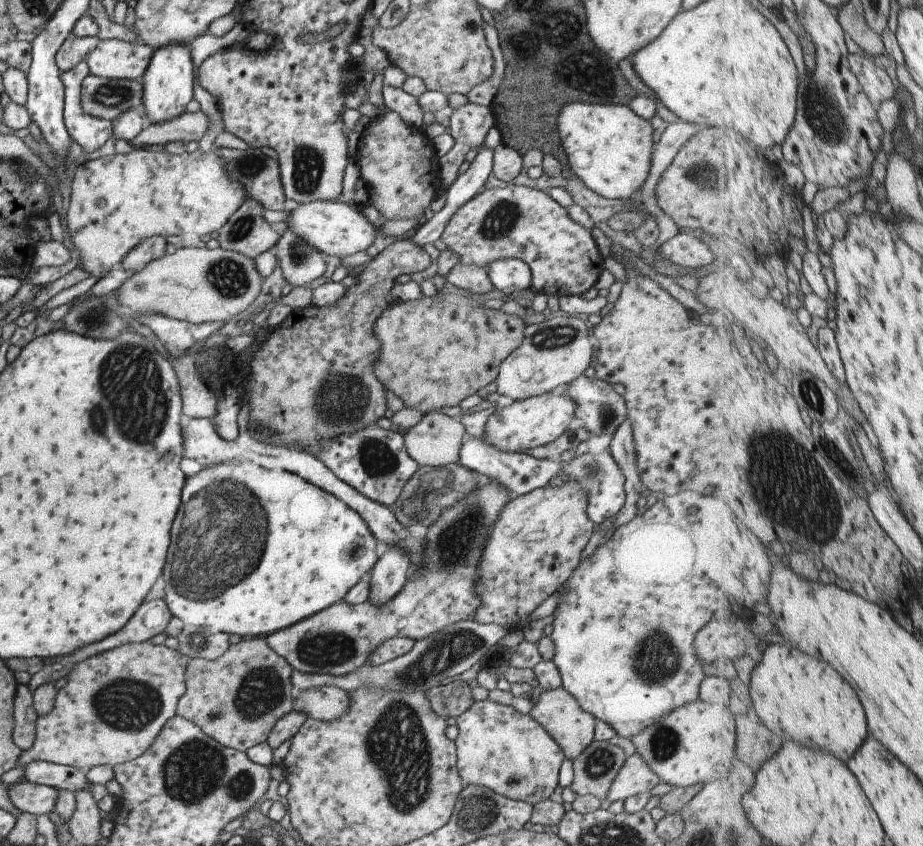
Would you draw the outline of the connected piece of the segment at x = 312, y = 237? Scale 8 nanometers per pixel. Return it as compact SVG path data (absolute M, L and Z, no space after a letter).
M341 201L297 203L286 223L291 232L309 247L315 248L324 256L338 256L338 258L366 250L380 233L378 227L368 222L362 214L361 207Z

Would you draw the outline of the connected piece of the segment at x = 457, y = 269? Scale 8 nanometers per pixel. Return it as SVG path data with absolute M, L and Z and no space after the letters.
M458 263L452 268L447 280L454 286L463 288L479 298L481 294L488 294L494 290L494 285L488 276L487 269L478 266L461 265Z

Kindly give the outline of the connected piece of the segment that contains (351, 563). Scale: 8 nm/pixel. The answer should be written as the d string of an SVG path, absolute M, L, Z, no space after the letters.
M222 463L213 467L204 467L200 474L187 478L183 492L182 508L176 516L176 522L172 524L170 546L161 574L165 580L164 600L173 616L180 618L179 623L186 626L197 626L199 629L209 630L210 634L234 634L240 638L250 635L269 635L342 601L349 590L378 562L376 538L362 516L338 497L315 487L297 474L277 468L260 468L252 463L245 465L242 463Z

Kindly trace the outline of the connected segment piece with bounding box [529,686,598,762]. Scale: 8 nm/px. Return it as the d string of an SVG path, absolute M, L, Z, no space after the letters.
M563 686L553 691L544 691L538 700L534 700L529 714L536 722L539 722L548 734L558 743L565 754L565 758L576 760L584 749L595 740L595 726L597 718L582 710L578 701Z

